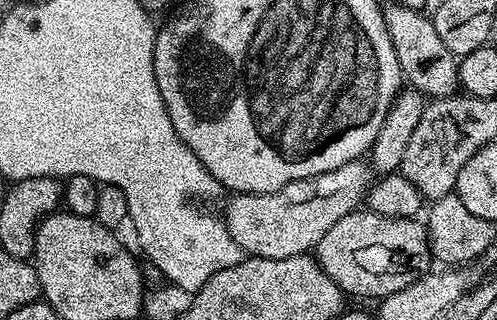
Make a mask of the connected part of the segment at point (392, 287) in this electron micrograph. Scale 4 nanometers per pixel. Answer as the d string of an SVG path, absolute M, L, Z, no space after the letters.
M356 210L341 218L341 222L321 238L313 255L325 274L329 274L348 297L388 296L409 286L409 282L421 278L433 268L427 229L418 219L385 218L366 210Z

